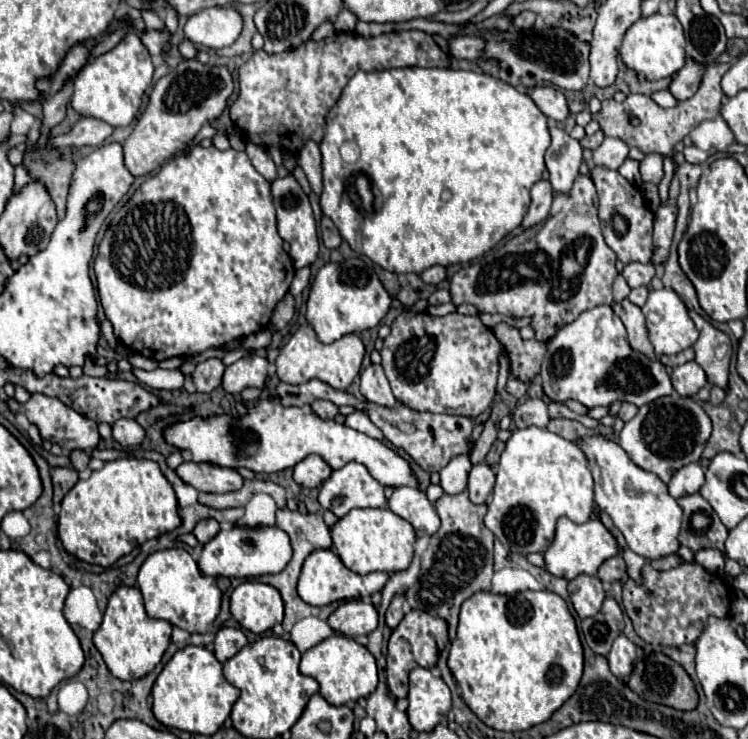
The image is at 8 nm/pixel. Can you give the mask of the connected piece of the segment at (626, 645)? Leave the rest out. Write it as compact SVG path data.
M619 634L619 638L615 638L615 642L613 642L611 652L607 654L607 660L609 660L611 672L613 672L617 678L625 680L625 678L631 674L631 670L633 670L635 644L633 644L627 636Z

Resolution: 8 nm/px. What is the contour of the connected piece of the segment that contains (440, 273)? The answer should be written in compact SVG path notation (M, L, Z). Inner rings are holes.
M431 266L425 272L421 272L421 278L427 284L439 284L441 280L447 278L447 268L445 266Z

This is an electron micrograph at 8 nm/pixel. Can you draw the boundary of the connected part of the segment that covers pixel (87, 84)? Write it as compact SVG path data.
M129 34L123 42L119 42L113 50L85 64L75 78L75 92L71 98L71 106L81 116L99 118L111 126L127 126L139 112L143 102L143 94L151 84L154 66L147 48Z

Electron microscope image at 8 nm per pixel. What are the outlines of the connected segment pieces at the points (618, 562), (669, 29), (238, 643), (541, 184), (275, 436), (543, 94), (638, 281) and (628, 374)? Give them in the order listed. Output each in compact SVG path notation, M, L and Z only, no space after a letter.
M613 556L609 560L605 560L599 570L597 570L597 578L601 582L615 582L615 580L627 580L627 570L625 570L625 560L623 556Z
M659 12L649 18L639 18L625 32L619 54L627 64L627 68L635 70L647 80L673 76L685 66L685 36L683 36L681 22L677 20L675 14L659 14Z
M221 628L215 636L215 656L219 662L229 660L247 644L245 634L239 628Z
M539 180L535 182L535 186L531 188L531 206L527 216L523 218L523 226L535 226L535 222L541 222L543 218L547 218L549 210L551 210L551 198L553 198L553 188L549 184L549 180Z
M277 396L249 400L245 416L193 416L191 420L171 422L163 430L163 438L167 444L183 452L191 452L193 462L197 464L207 462L219 468L249 468L253 472L273 474L293 468L309 454L319 454L333 470L355 460L361 462L383 486L417 486L409 470L409 462L383 442L369 438L367 434L357 432L345 424L319 418L309 404L285 406Z
M531 88L529 96L537 104L537 108L551 120L563 122L563 120L567 120L571 116L565 94L555 90L555 88Z
M631 262L625 266L625 270L621 272L627 280L627 284L631 288L637 288L637 286L643 286L643 284L649 284L655 276L655 266L653 264L641 264L641 262Z
M607 304L581 312L577 320L557 330L547 344L541 382L551 400L563 402L573 398L587 408L611 406L615 402L643 406L673 392L667 368L661 360L651 360L629 346L621 318Z

